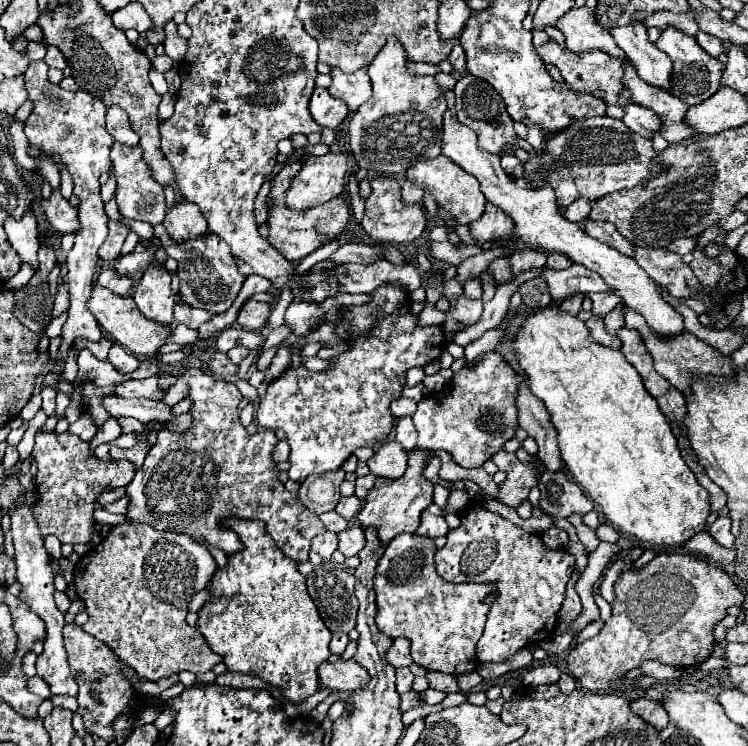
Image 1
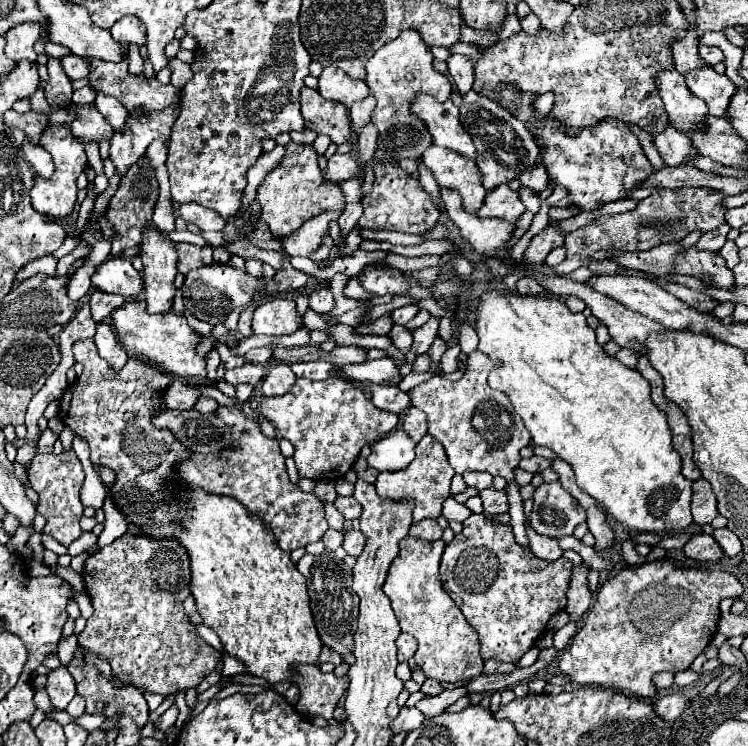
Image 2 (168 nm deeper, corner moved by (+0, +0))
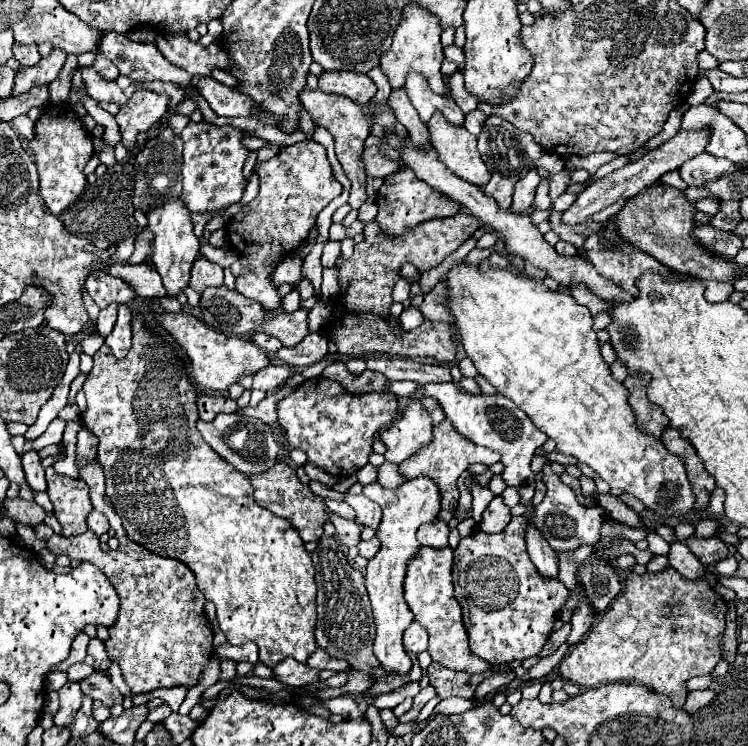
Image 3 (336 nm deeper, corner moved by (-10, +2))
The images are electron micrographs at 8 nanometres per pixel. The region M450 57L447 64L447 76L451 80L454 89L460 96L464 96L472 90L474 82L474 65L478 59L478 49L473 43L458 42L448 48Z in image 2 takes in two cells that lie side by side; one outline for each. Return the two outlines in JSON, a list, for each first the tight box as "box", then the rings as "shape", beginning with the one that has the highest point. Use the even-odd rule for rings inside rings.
[{"box":[448,42,481,63],"shape":[[[458,42],[457,44],[455,43],[454,45],[450,46],[448,48],[450,55],[462,55],[470,58],[472,63],[476,63],[478,59],[481,58],[480,55],[478,55],[478,49],[474,47],[473,43],[461,43]]]},{"box":[447,55,474,96],"shape":[[[450,55],[447,64],[447,76],[451,80],[454,89],[460,96],[464,96],[472,90],[474,82],[474,63],[471,59],[462,55]]]}]

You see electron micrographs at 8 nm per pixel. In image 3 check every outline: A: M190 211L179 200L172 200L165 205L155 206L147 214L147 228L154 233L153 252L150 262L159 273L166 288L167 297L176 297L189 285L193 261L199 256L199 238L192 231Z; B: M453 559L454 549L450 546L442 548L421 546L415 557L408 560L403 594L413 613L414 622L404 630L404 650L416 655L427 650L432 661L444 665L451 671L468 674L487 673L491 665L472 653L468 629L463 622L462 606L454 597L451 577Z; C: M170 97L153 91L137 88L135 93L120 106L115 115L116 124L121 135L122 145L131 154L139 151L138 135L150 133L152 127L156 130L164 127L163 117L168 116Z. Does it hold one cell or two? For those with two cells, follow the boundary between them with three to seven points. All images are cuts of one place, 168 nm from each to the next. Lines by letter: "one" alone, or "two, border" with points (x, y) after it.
A: one
B: two, border (414, 622), (416, 621), (427, 632), (427, 649)
C: one

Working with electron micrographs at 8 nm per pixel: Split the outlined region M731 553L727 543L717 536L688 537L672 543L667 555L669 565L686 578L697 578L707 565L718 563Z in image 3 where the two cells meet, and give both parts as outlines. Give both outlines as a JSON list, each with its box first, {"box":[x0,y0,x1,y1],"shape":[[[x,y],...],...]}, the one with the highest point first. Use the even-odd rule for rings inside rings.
[{"box":[684,536,731,566],"shape":[[[691,536],[684,540],[690,551],[698,557],[704,566],[716,564],[731,553],[730,546],[718,539],[717,536]]]},{"box":[667,540,706,578],"shape":[[[685,540],[672,543],[667,555],[669,565],[675,567],[686,578],[697,578],[706,570],[706,566],[690,551]]]}]

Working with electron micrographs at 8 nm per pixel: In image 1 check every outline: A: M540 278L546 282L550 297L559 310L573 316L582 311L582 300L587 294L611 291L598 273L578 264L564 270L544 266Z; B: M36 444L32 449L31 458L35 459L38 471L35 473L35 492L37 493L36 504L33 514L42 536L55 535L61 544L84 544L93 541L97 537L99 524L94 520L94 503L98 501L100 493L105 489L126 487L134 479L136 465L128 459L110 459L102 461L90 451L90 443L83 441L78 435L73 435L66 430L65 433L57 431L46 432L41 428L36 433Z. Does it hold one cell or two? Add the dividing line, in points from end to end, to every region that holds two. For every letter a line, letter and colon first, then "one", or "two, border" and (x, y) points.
A: two, border (583, 296), (579, 293), (574, 294), (556, 303)
B: one

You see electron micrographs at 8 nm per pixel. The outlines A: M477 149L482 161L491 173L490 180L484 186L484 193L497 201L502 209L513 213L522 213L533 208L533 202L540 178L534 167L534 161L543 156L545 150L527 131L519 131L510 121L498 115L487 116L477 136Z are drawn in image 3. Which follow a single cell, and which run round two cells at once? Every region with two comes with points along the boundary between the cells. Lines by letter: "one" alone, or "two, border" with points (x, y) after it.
A: two, border (534, 169), (528, 170), (513, 186), (509, 209)

